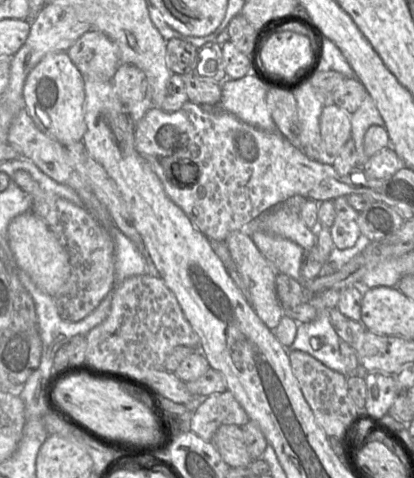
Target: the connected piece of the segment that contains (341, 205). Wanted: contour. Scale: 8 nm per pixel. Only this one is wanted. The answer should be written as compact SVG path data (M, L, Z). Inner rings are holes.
M338 197L333 203L336 217L330 232L334 246L339 249L351 248L362 235L357 223L359 212L348 203L346 197Z

